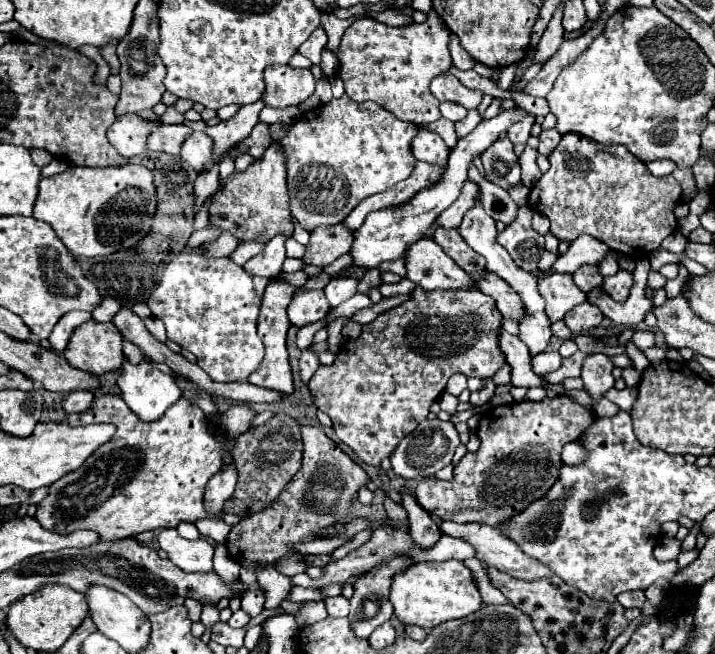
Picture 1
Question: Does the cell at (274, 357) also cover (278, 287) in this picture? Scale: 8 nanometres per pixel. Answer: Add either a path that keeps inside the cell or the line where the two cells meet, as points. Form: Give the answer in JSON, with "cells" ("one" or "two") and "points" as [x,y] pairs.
{"cells":"one","points":[[276,353],[281,317]]}

